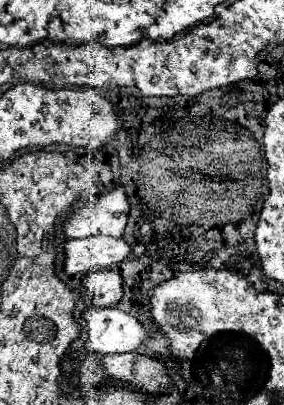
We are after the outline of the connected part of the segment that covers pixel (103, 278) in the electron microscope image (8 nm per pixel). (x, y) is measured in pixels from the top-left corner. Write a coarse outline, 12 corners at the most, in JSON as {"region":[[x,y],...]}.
{"region":[[115,270],[87,276],[93,306],[115,306],[123,278]]}

